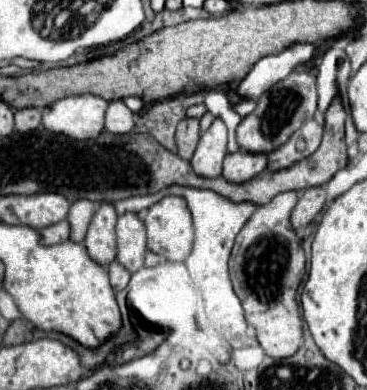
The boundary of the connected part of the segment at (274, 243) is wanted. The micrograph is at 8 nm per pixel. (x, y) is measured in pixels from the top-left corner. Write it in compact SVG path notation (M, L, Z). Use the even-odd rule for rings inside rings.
M324 186L302 190L300 198L296 190L282 192L268 204L258 206L236 236L230 258L230 278L234 284L234 292L242 302L246 322L256 330L260 346L272 358L288 358L296 354L302 344L302 318L296 304L296 290L306 274L306 258L294 230L310 224L322 210L324 202Z

